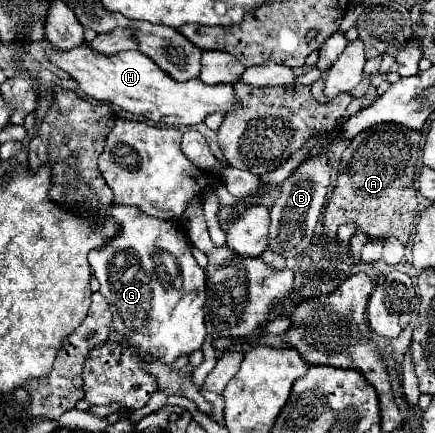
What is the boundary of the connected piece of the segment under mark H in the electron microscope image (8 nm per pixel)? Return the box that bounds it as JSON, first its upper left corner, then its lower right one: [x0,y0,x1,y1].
[46,41,236,125]

